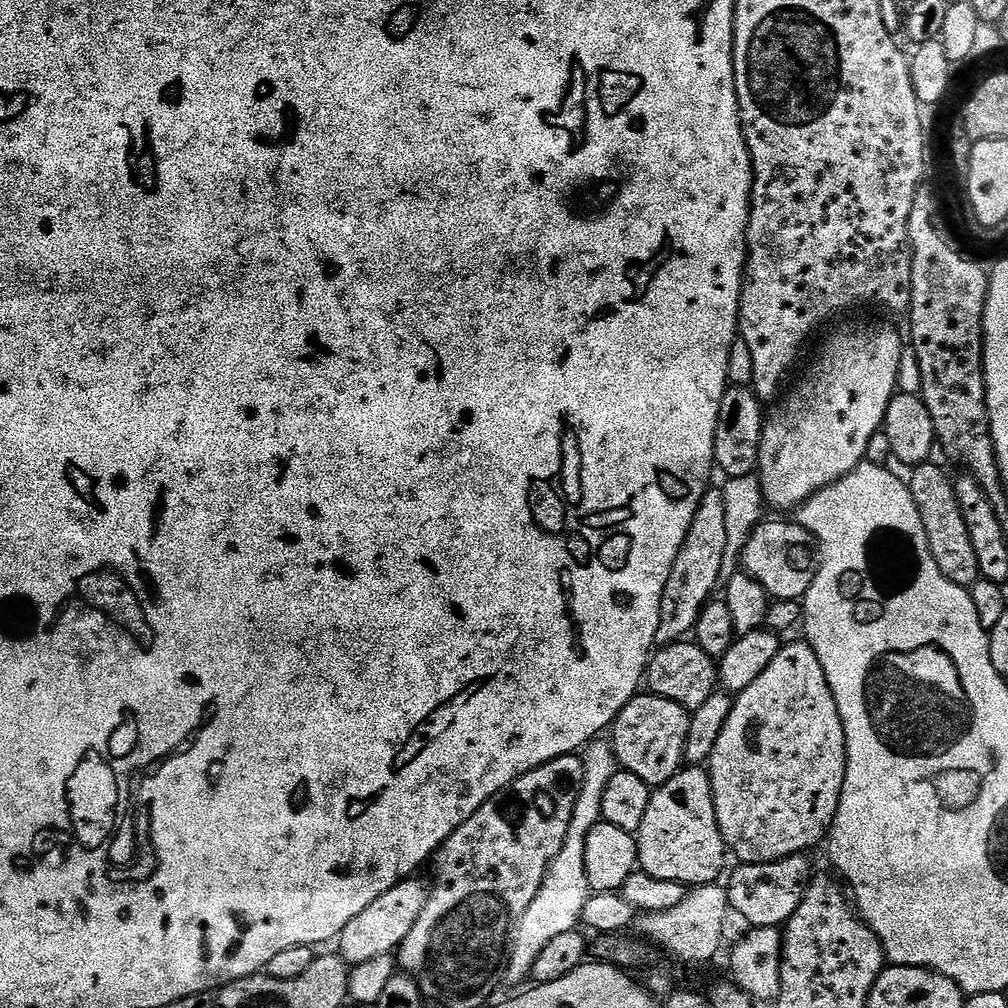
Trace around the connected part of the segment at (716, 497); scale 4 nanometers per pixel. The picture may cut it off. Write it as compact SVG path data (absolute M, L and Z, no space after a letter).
M709 490L704 493L702 502L694 514L694 522L686 534L686 542L674 558L670 578L662 590L662 606L656 643L660 646L679 644L684 636L695 629L700 612L713 599L712 591L717 591L722 574L722 558L726 558L726 502L720 490Z

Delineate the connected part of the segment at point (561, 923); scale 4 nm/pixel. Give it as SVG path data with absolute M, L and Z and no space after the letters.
M597 738L583 749L584 781L578 794L578 802L574 806L574 814L570 818L570 830L566 834L566 842L562 842L562 850L548 863L548 873L530 906L526 906L526 914L516 923L510 937L508 953L507 983L520 984L527 981L532 974L534 962L538 962L538 954L546 950L546 945L561 934L577 931L582 918L582 906L586 906L590 895L586 878L586 838L595 824L601 823L602 794L606 794L606 786L610 786L610 778L618 771L616 755L607 739Z

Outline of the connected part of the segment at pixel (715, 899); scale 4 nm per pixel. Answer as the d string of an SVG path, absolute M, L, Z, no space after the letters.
M720 882L702 884L693 887L682 902L674 906L674 910L645 915L638 924L639 935L649 945L657 944L666 955L673 956L680 964L704 964L719 954L724 944L724 927L728 924L728 916L727 887Z

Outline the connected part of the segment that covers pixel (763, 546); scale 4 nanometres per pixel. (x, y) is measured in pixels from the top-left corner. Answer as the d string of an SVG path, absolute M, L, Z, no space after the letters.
M772 520L769 524L757 523L744 547L743 571L754 577L768 591L769 597L776 600L800 600L804 597L816 577L817 567L814 537L795 522L787 524L784 520Z

